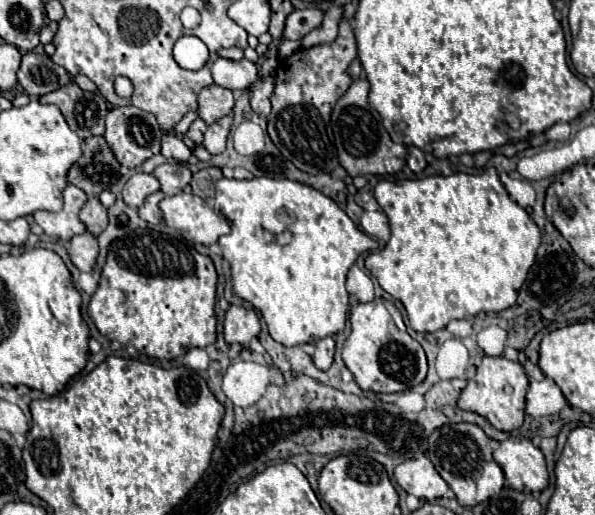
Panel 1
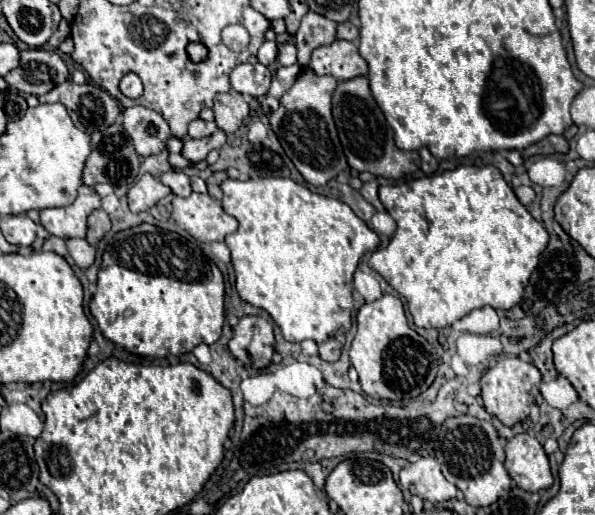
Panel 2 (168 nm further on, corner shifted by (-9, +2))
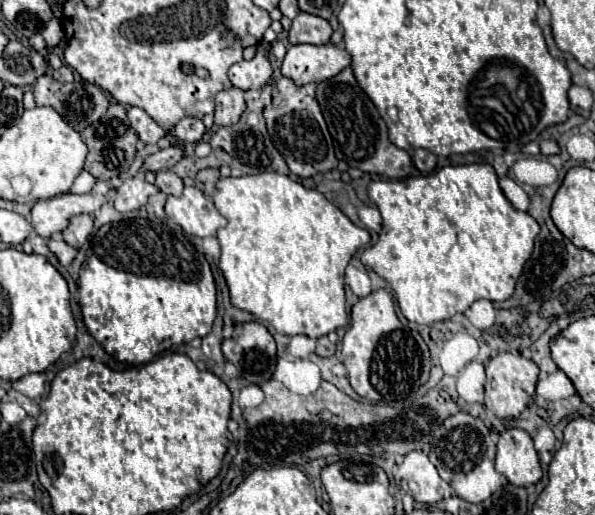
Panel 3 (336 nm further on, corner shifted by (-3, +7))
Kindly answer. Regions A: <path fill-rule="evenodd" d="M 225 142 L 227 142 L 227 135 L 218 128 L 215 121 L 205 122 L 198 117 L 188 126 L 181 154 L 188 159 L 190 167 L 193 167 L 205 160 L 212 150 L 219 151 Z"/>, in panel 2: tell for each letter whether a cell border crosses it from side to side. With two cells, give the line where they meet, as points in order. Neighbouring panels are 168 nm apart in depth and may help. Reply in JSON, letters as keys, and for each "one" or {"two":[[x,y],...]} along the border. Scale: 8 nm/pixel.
{"A":{"two":[[218,130],[205,137],[187,137]]}}

